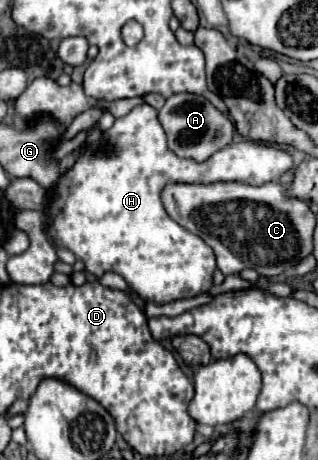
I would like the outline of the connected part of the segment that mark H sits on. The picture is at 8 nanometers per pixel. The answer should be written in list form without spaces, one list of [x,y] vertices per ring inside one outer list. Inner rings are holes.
[[[148,104],[136,106],[128,116],[118,118],[110,130],[106,130],[106,138],[112,146],[116,146],[116,154],[84,154],[76,160],[74,168],[60,178],[58,184],[48,192],[48,236],[52,244],[60,244],[74,252],[80,258],[90,274],[100,278],[104,272],[112,270],[120,274],[130,288],[144,300],[166,304],[180,298],[192,298],[206,292],[212,286],[212,274],[216,270],[216,258],[212,248],[198,236],[190,234],[178,222],[174,222],[162,202],[160,190],[170,182],[218,182],[218,180],[238,180],[246,184],[264,184],[278,180],[284,172],[292,168],[292,158],[280,146],[264,146],[260,142],[238,142],[230,144],[224,150],[210,156],[206,162],[198,164],[194,160],[178,158],[174,152],[166,148],[166,134],[156,118],[156,110]]]

